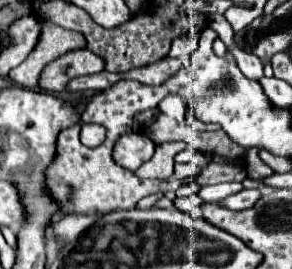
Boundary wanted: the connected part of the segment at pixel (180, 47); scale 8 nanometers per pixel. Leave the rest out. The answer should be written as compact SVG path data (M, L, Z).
M192 30L190 34L186 36L180 36L172 42L172 50L170 50L170 56L172 58L180 58L180 60L186 60L196 48L198 48L198 38L200 34L196 30Z

